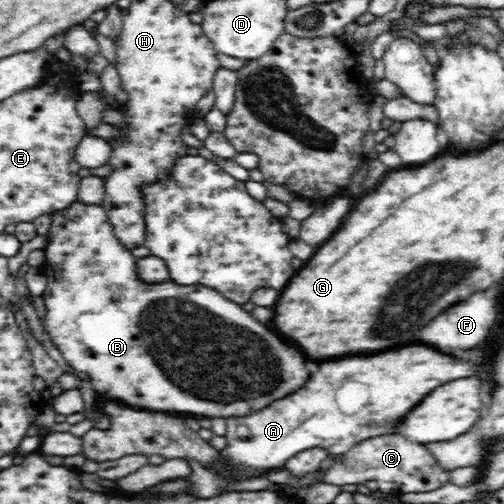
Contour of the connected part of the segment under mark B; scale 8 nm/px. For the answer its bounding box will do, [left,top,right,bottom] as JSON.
[40,201,310,418]

